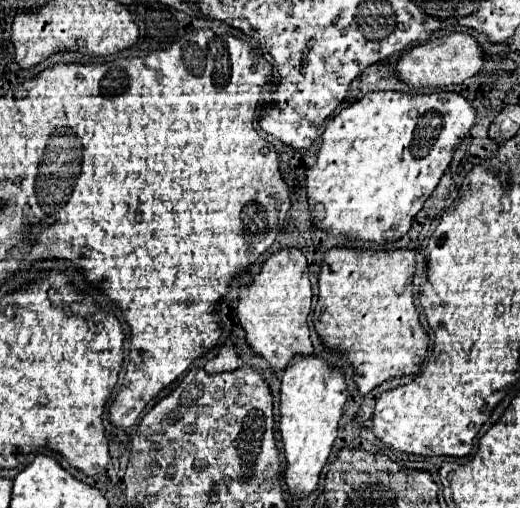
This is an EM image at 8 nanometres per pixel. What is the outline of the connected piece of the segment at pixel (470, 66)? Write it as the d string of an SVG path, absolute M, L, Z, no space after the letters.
M449 33L433 41L411 47L397 63L399 79L415 87L447 87L453 83L463 83L465 79L477 75L485 63L485 51L479 47L477 39L465 33Z

